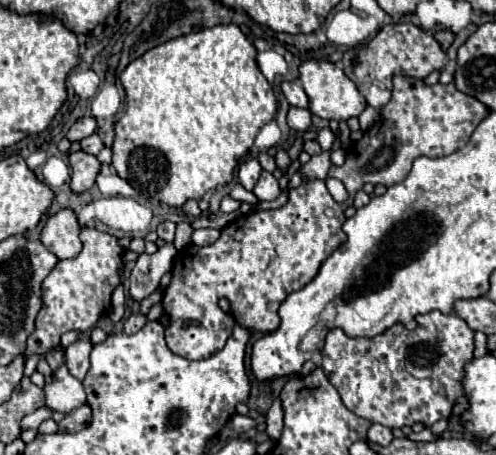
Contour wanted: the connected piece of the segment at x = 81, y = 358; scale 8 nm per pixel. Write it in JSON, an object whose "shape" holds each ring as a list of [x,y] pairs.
{"shape":[[[78,339],[66,347],[66,367],[78,381],[82,381],[90,369],[90,349],[92,343],[86,339]]]}

